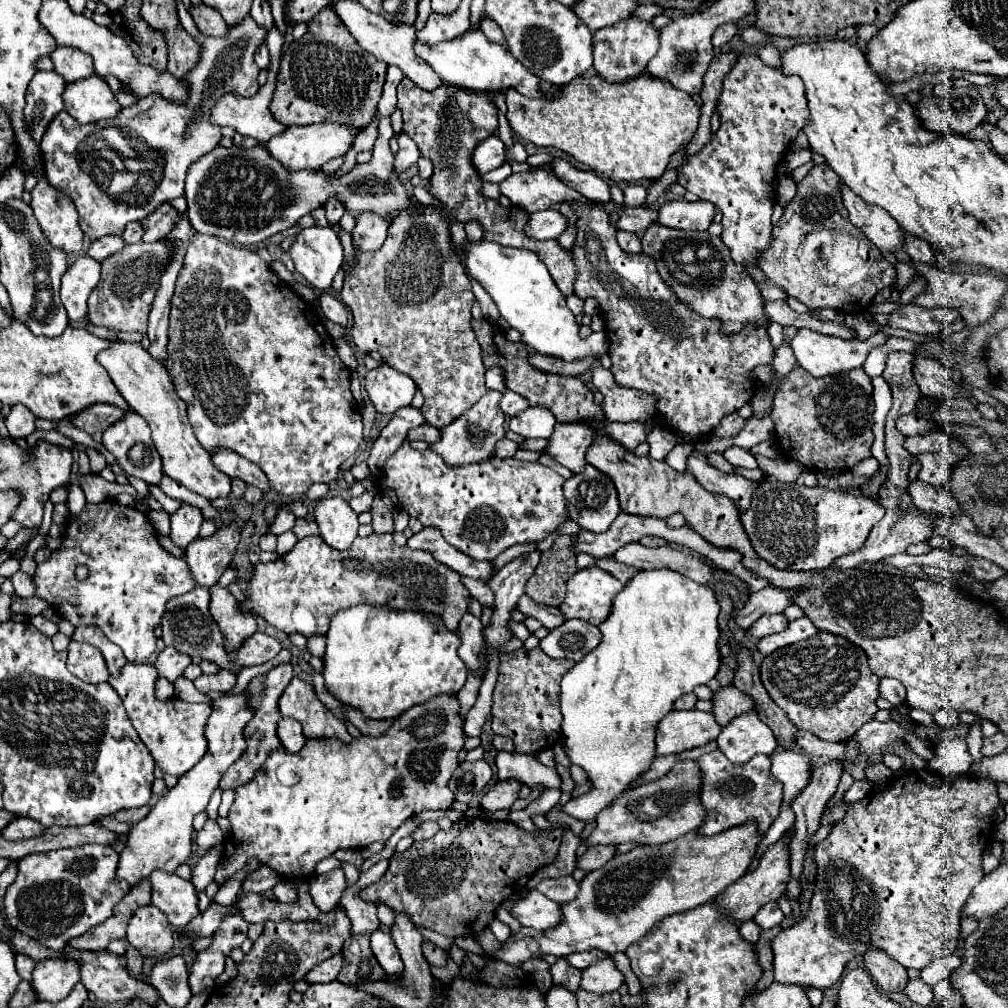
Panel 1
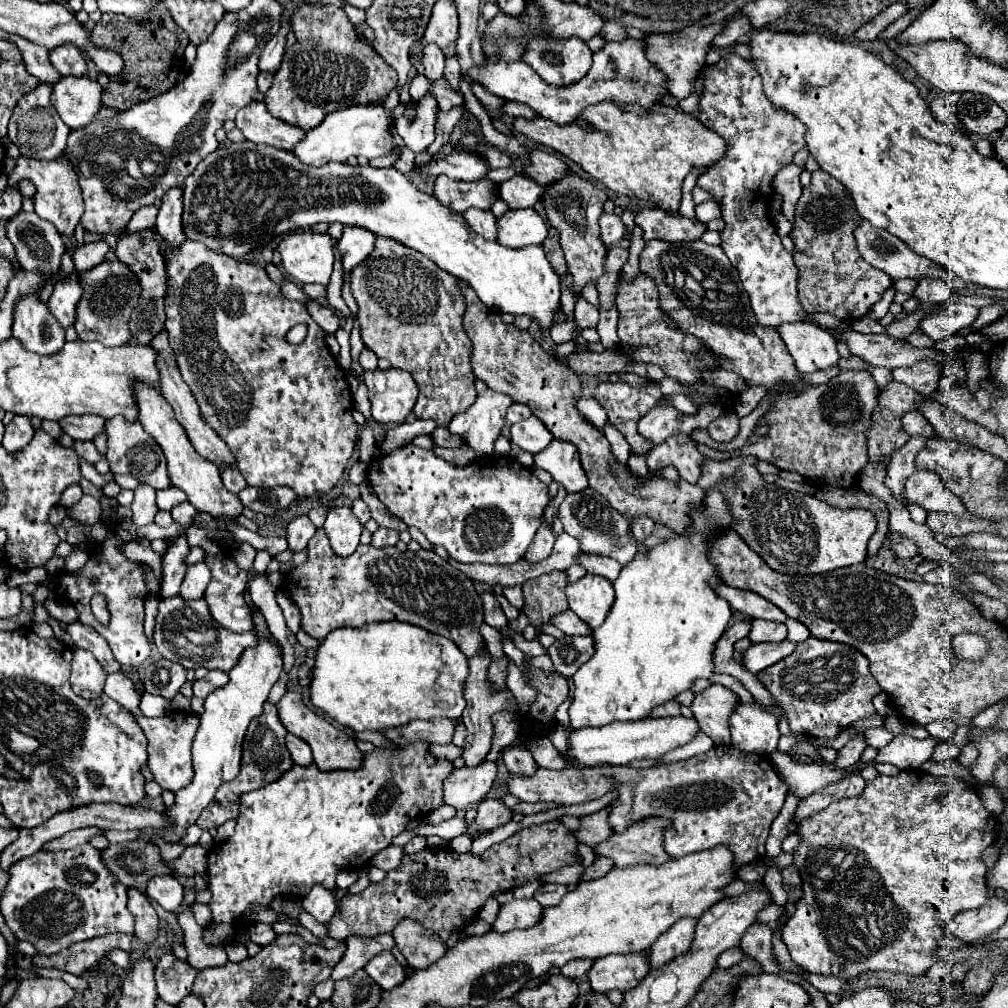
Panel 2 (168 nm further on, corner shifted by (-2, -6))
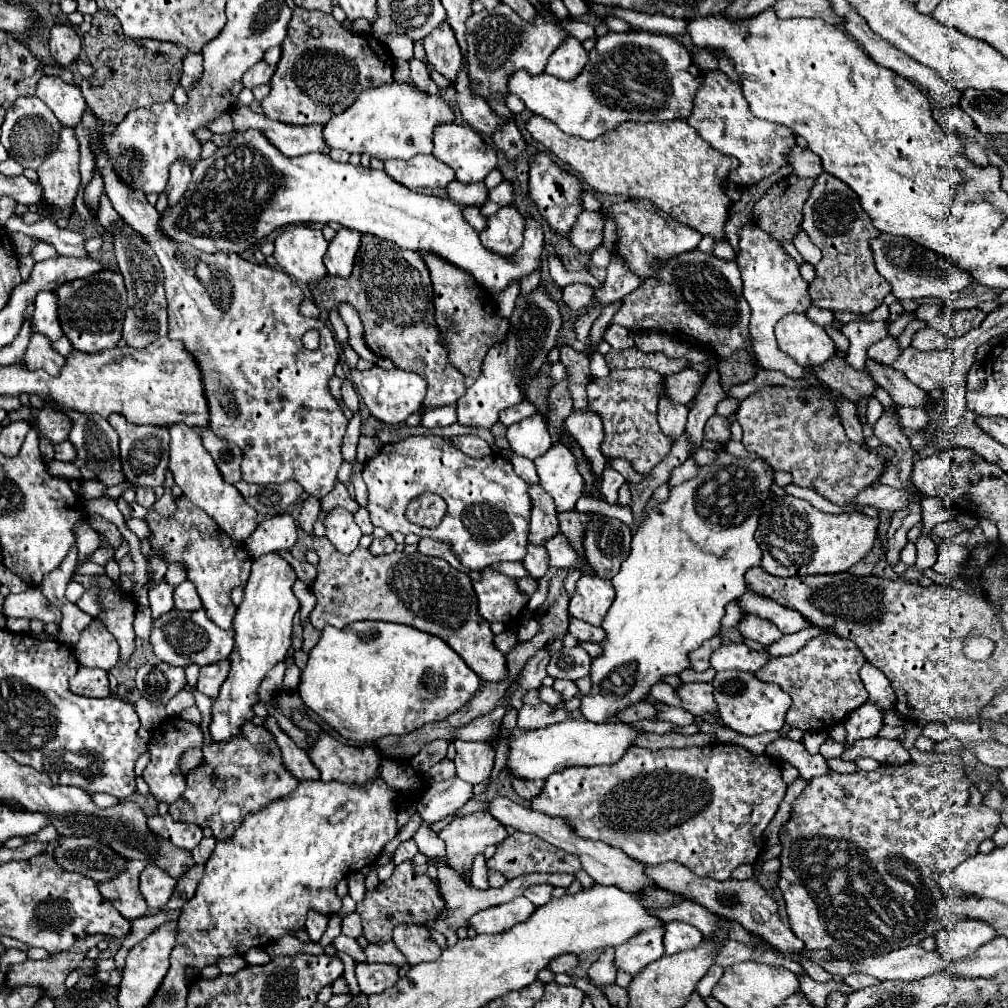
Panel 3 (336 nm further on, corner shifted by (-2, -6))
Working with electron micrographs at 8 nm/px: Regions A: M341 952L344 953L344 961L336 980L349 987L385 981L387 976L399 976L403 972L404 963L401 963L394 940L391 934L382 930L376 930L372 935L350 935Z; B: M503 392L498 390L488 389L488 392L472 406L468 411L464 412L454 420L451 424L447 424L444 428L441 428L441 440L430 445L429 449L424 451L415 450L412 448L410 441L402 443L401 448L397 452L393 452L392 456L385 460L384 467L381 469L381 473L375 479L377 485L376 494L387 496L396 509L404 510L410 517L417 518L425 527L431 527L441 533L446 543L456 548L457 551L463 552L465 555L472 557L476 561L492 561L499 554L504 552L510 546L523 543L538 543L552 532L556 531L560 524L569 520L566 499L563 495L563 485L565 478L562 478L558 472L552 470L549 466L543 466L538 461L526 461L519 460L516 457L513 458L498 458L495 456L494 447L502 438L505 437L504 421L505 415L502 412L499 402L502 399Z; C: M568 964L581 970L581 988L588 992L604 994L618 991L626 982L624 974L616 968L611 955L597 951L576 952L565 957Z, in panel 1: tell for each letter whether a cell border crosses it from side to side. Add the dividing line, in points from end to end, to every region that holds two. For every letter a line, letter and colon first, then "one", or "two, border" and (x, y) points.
A: two, border (369, 935), (369, 947), (376, 962), (386, 976)
B: two, border (429, 449), (435, 451), (448, 464), (452, 465), (472, 463), (494, 455)
C: two, border (609, 955), (597, 958), (581, 970)

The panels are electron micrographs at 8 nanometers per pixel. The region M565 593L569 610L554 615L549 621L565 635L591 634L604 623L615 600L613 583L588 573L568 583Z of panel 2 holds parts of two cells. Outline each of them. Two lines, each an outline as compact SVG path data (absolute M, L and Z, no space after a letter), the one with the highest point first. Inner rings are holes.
M588 573L580 580L568 583L565 593L569 610L573 610L593 631L604 623L615 600L613 583Z
M566 610L550 618L550 624L564 632L565 635L588 635L593 632L573 610Z

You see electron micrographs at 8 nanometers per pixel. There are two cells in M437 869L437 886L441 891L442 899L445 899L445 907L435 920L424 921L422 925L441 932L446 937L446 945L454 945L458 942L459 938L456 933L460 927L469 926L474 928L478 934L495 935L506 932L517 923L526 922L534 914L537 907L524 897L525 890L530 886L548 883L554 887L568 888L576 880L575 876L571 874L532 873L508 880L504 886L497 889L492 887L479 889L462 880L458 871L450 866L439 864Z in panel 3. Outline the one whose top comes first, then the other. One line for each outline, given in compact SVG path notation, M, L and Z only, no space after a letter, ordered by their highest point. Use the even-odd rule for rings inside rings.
M439 864L437 865L437 869L437 886L439 891L441 891L442 899L445 899L445 907L435 920L424 921L422 925L428 929L441 932L446 937L446 945L454 945L454 943L458 942L459 938L456 935L458 929L460 927L467 927L467 922L469 922L471 916L481 912L481 910L487 910L487 908L491 906L505 904L505 902L510 902L510 900L514 900L514 898L518 898L518 896L523 896L525 890L533 885L548 883L554 887L563 886L564 888L568 888L570 884L576 880L576 878L574 878L575 876L571 874L532 873L518 876L518 878L513 878L513 880L508 880L504 886L497 889L492 887L479 889L462 880L458 871L450 868L450 866Z
M518 896L505 904L491 906L471 916L467 927L474 928L478 934L501 934L532 917L536 906L523 896Z

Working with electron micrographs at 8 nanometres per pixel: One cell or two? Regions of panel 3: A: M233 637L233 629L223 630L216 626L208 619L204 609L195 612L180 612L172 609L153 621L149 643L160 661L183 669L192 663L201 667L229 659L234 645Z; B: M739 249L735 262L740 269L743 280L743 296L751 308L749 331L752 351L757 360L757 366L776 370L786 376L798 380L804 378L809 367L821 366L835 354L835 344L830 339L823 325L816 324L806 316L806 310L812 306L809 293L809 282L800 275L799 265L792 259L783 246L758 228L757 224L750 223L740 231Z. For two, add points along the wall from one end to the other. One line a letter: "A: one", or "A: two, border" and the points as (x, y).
A: one
B: two, border (804, 313), (792, 312), (784, 315), (775, 324), (774, 337), (778, 347), (806, 369)

